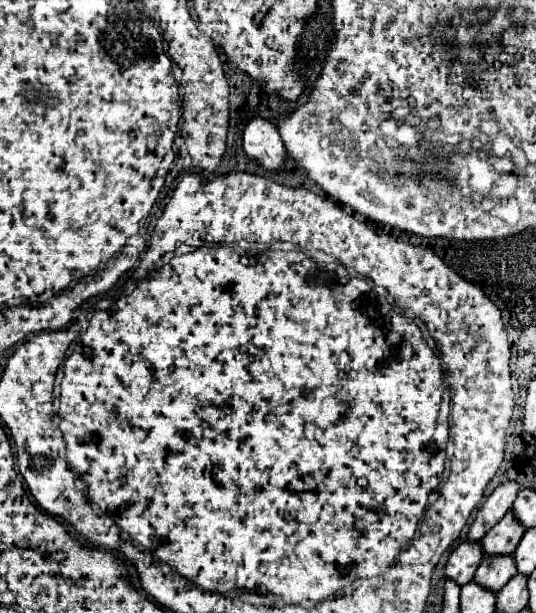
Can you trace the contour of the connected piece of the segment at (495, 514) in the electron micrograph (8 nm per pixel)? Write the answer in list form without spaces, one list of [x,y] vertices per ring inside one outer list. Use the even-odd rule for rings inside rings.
[[[506,480],[502,482],[490,496],[488,500],[484,502],[484,506],[480,508],[474,524],[470,526],[470,532],[468,532],[468,540],[480,540],[514,504],[516,496],[520,492],[520,484],[514,482],[514,480]]]

